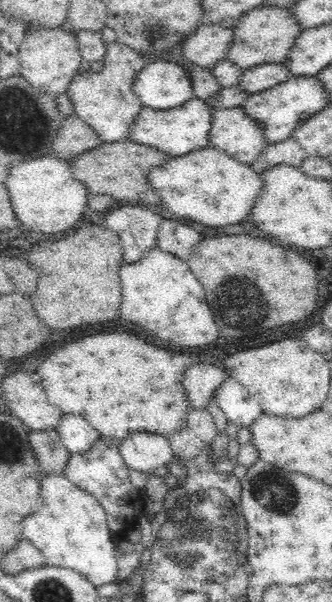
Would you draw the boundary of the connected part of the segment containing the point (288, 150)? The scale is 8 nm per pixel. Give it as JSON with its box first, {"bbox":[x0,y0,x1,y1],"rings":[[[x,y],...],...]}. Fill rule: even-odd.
{"bbox":[250,136,307,173],"rings":[[[293,136],[281,141],[281,143],[269,144],[257,159],[250,163],[252,170],[261,173],[270,167],[289,165],[293,167],[300,167],[303,160],[307,158],[307,152],[297,143]]]}

